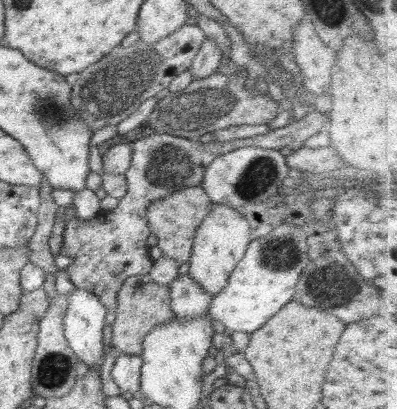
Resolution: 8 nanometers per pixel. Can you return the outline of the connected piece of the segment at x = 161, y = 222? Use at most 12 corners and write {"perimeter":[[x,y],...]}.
{"perimeter":[[200,186],[149,205],[163,256],[190,261],[212,205]]}

